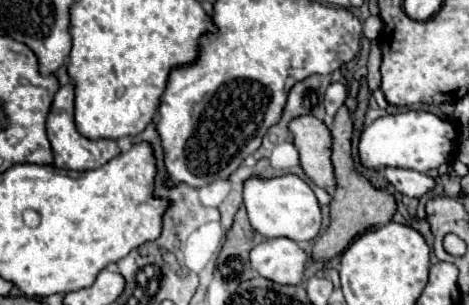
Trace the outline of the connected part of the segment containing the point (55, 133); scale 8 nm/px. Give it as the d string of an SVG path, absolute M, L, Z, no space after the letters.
M67 83L55 93L55 99L53 99L53 105L51 105L51 111L47 117L47 137L51 141L53 155L55 155L53 165L59 169L73 169L73 171L97 169L121 153L119 145L115 139L87 139L87 137L83 137L75 127L73 101L75 101L75 85Z

